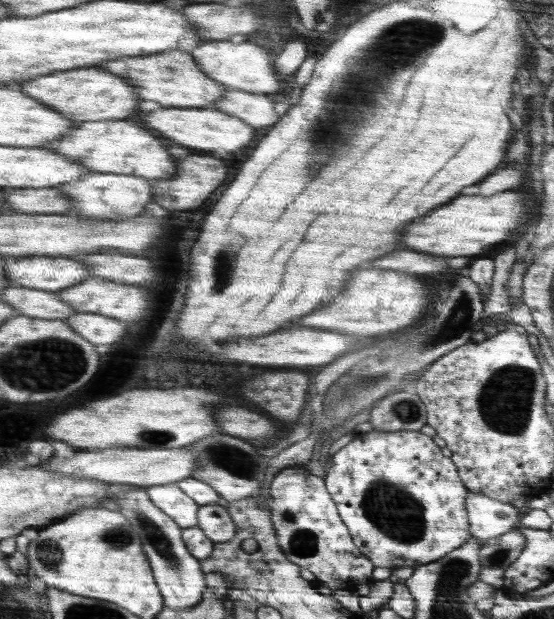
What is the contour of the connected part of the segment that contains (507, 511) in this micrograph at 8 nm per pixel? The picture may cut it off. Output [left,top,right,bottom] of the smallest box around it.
[466,493,522,544]

